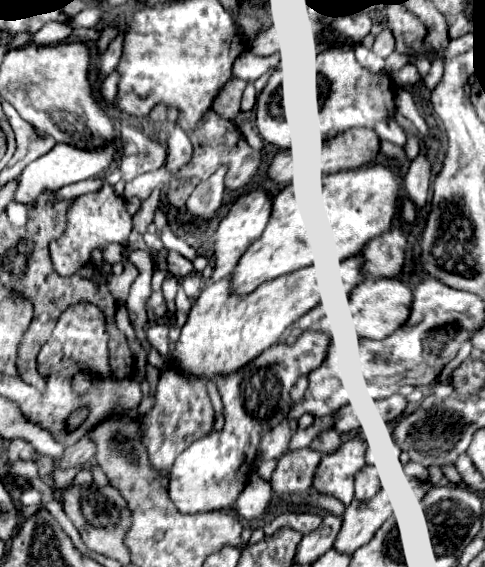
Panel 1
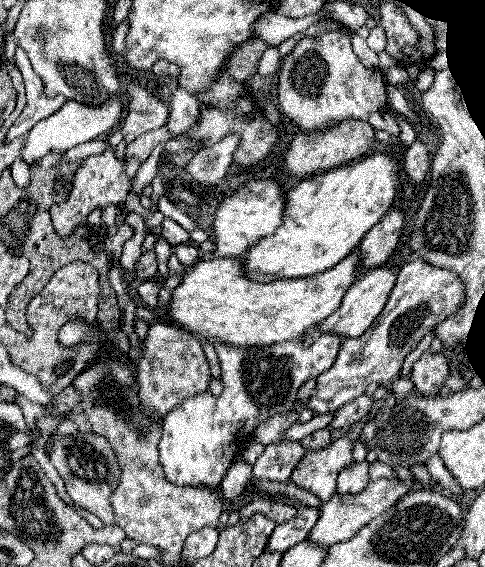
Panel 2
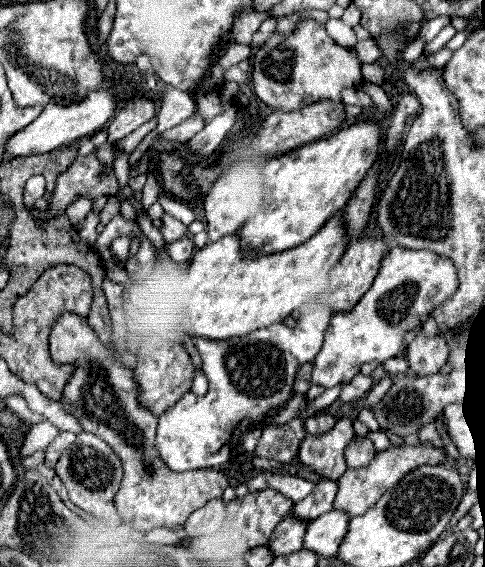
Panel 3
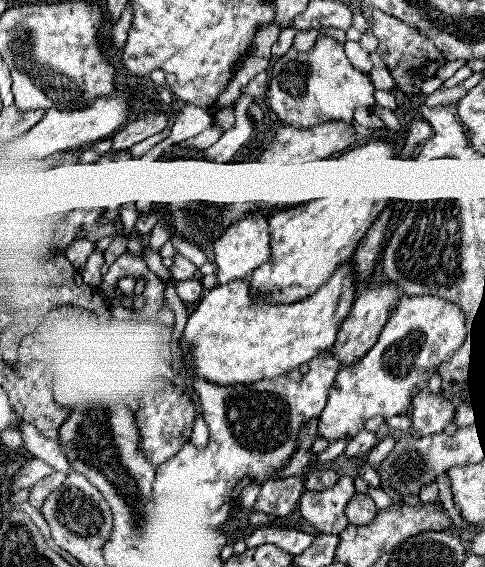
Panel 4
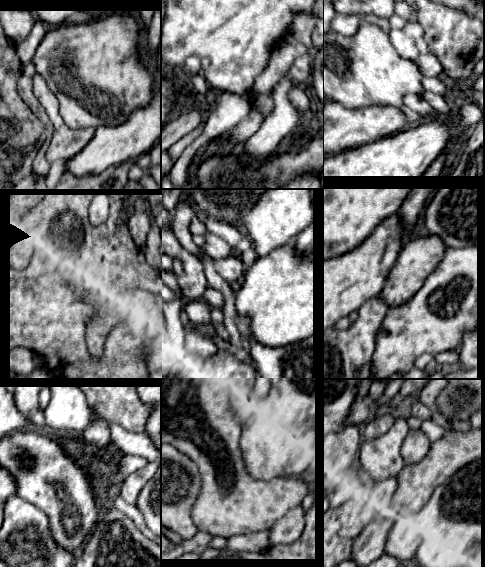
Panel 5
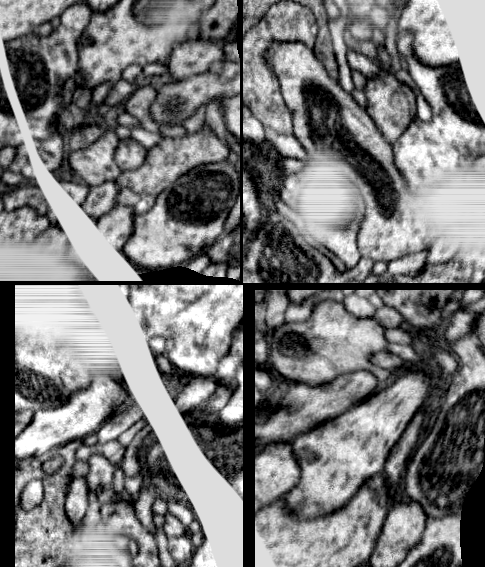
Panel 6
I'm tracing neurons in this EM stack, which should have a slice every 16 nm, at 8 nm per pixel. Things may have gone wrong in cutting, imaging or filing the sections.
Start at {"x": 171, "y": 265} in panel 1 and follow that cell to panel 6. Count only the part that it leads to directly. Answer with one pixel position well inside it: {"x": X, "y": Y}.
{"x": 172, "y": 528}

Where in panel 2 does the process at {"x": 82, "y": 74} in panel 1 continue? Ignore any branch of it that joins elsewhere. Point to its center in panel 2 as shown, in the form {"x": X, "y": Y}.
{"x": 65, "y": 38}

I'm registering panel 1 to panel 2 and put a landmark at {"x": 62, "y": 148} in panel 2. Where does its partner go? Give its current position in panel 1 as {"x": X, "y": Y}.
{"x": 57, "y": 186}

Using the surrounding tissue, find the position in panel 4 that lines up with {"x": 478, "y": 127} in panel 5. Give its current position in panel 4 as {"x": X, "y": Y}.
{"x": 427, "y": 144}

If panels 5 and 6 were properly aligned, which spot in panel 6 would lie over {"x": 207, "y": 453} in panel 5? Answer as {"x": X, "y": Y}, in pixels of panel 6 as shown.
{"x": 364, "y": 174}

